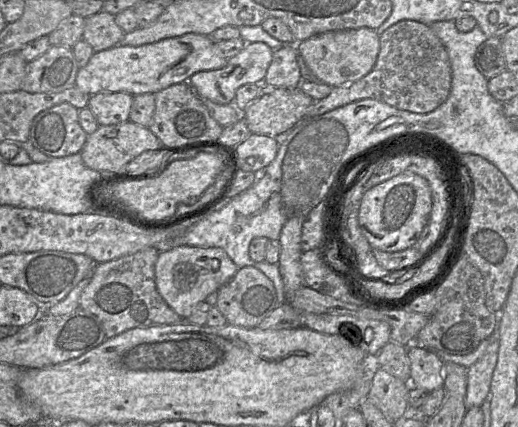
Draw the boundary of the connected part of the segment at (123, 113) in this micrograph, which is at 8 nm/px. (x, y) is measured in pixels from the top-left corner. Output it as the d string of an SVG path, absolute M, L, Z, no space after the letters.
M101 92L90 95L87 107L99 126L115 125L129 120L133 95L126 92Z

